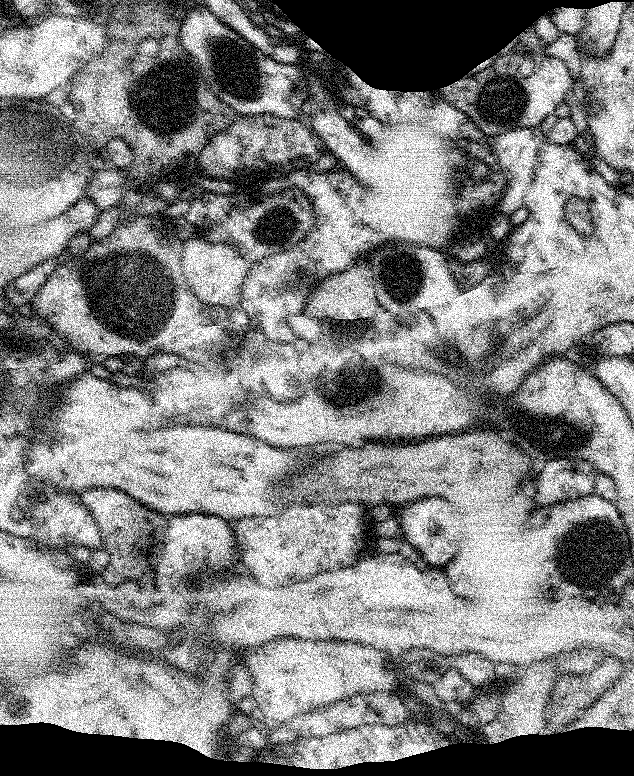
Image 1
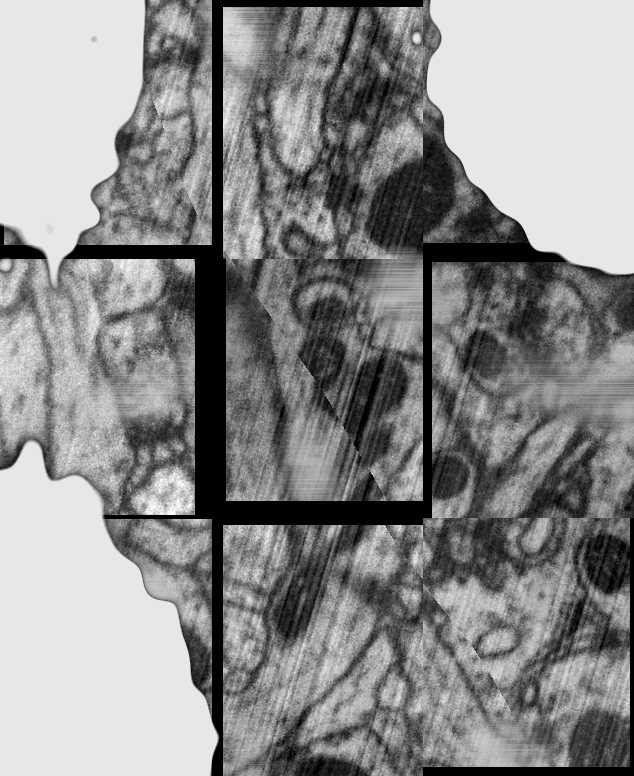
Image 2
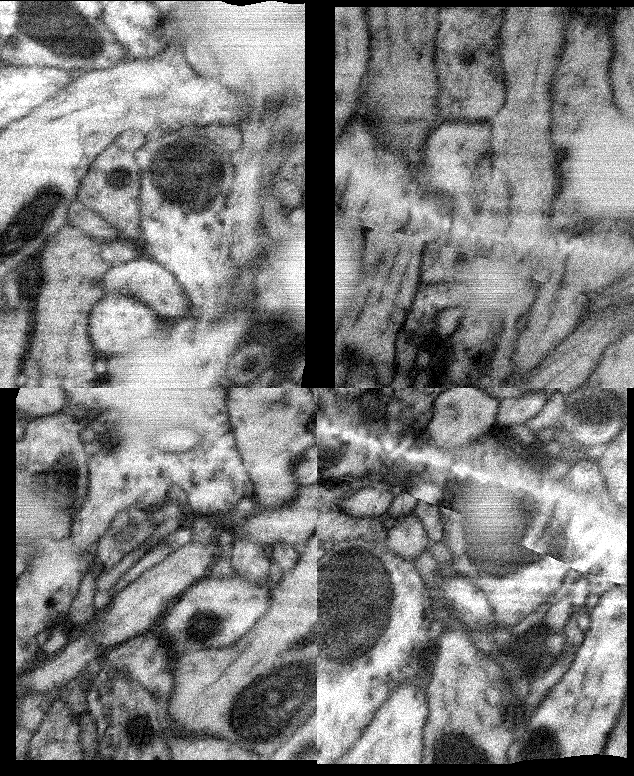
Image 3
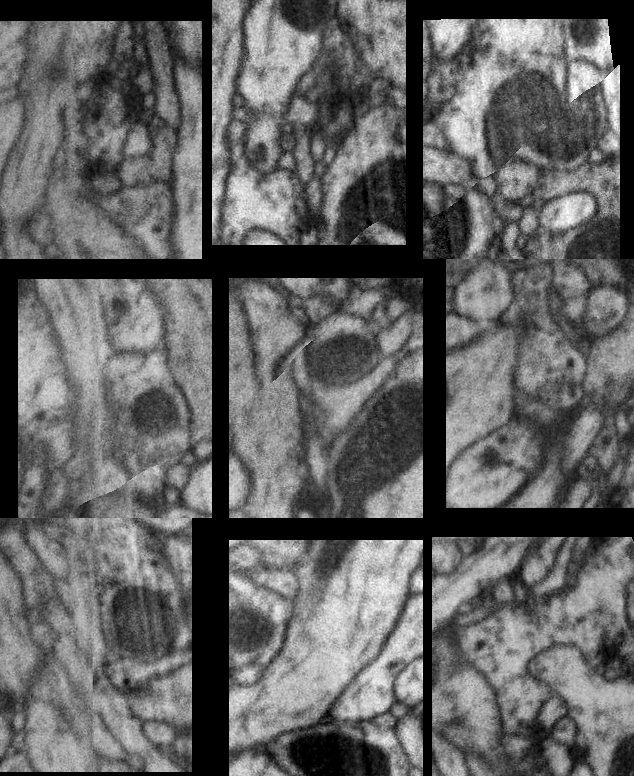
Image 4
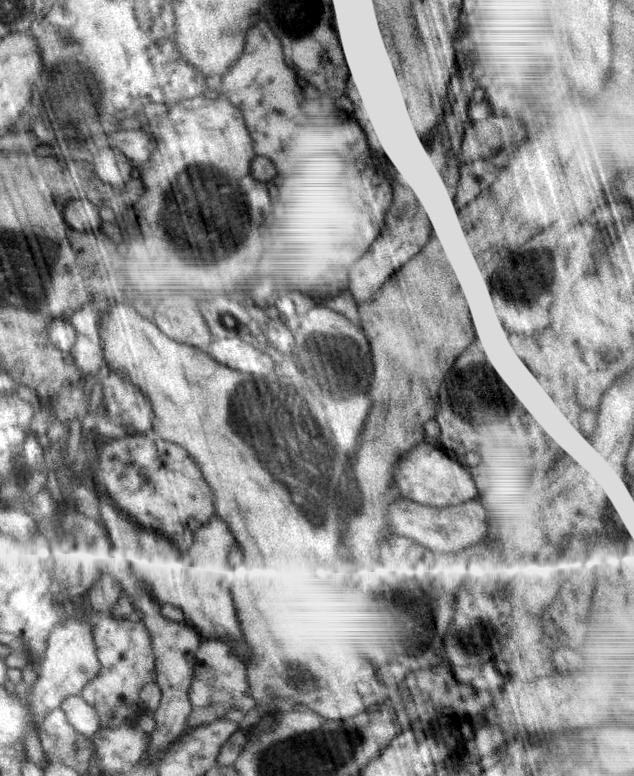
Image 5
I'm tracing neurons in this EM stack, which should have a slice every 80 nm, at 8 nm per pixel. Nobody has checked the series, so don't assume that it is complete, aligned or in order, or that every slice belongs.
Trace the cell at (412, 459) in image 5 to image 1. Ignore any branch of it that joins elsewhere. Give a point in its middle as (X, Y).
(435, 525)

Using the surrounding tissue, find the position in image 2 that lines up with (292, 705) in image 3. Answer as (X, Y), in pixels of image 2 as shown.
(350, 399)

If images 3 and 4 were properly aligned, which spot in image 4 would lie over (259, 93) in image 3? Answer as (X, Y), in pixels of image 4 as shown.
(95, 723)

